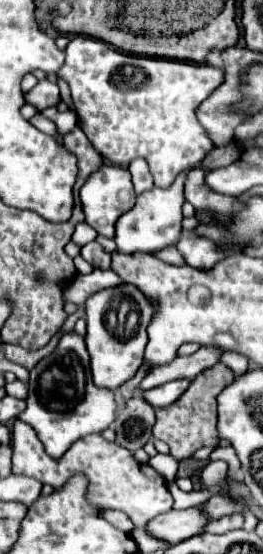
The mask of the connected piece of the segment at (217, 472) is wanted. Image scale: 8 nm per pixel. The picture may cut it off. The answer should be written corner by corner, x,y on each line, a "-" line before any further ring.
215,460
215,462
209,462
203,472
201,472
201,482
205,488
213,486
213,484
221,484
225,482
225,476
227,476
227,462
223,460

